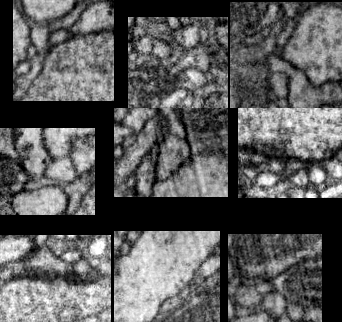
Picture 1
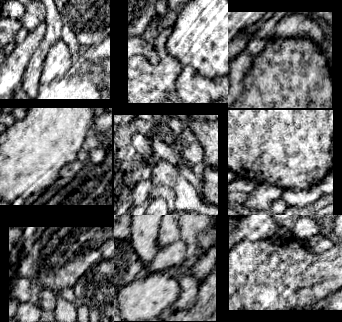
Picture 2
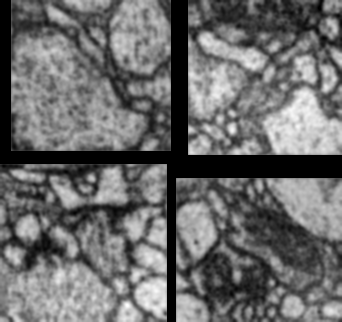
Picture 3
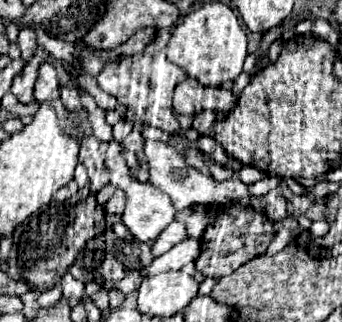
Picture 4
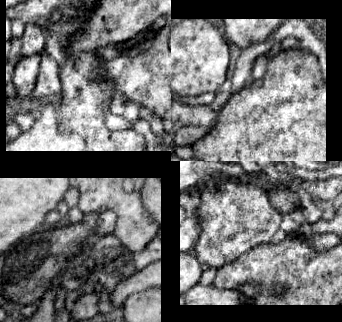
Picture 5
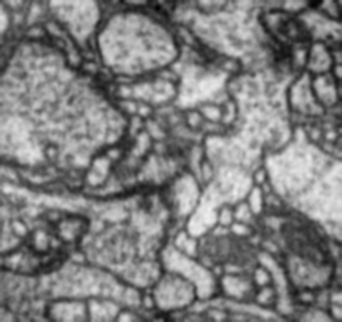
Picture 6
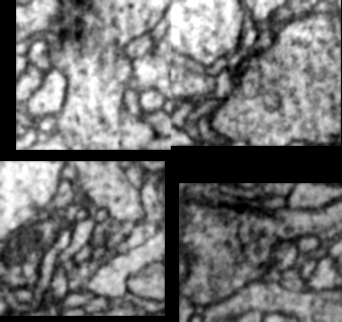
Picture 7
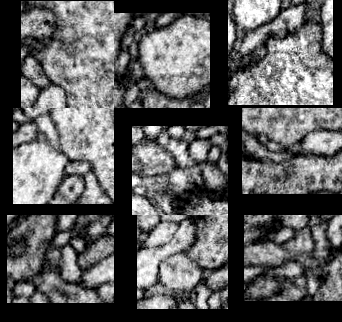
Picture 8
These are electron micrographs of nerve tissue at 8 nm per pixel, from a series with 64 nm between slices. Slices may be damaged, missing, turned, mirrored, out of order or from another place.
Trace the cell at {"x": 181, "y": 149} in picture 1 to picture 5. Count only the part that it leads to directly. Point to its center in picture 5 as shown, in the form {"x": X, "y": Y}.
{"x": 48, "y": 83}

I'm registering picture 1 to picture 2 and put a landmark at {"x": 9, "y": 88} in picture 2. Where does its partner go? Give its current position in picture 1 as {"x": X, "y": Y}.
{"x": 119, "y": 185}

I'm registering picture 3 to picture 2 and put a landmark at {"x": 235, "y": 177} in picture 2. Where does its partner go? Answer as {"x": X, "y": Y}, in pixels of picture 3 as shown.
{"x": 87, "y": 173}

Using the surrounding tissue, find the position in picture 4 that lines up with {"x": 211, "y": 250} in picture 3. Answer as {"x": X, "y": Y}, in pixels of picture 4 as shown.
{"x": 137, "y": 237}

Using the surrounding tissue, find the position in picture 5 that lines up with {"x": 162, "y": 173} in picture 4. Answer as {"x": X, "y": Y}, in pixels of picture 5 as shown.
{"x": 151, "y": 185}

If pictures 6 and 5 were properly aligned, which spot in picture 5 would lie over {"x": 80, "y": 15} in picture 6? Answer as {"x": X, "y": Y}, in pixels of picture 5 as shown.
{"x": 247, "y": 25}

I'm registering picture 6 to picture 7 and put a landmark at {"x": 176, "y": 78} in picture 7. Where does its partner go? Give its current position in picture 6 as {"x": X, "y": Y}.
{"x": 162, "y": 88}

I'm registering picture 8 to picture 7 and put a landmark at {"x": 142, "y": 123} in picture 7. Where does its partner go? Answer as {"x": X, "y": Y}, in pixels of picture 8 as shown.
{"x": 142, "y": 156}

